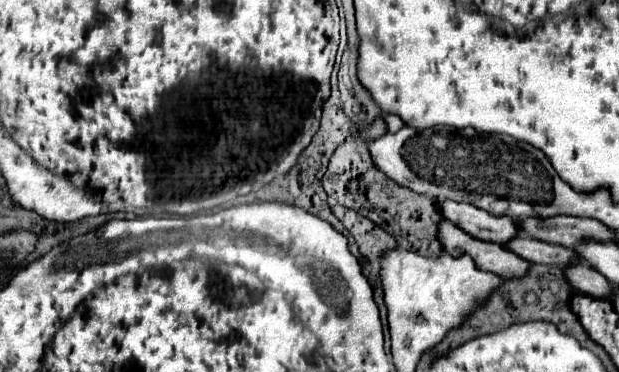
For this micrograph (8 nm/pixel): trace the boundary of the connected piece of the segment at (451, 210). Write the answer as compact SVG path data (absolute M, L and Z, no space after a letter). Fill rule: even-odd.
M437 201L439 211L443 211L443 217L455 223L459 229L467 231L469 235L485 235L479 239L491 239L493 243L507 243L513 239L519 229L517 223L511 217L495 217L489 215L487 211L481 211L477 207L471 207L469 203L457 203L457 201ZM491 235L491 237L489 237ZM493 235L505 235L505 237L493 237Z

